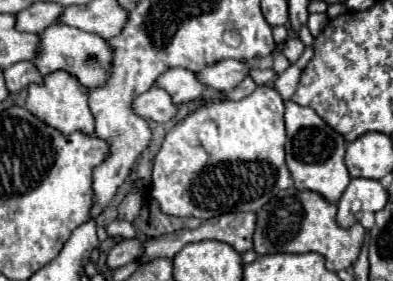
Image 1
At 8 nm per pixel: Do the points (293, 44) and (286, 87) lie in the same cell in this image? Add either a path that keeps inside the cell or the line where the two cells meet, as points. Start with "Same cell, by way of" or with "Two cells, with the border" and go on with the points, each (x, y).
Two cells, with the border (292, 64), (295, 63), (295, 61), (297, 61), (299, 57), (301, 57), (301, 55), (306, 51), (306, 48)

